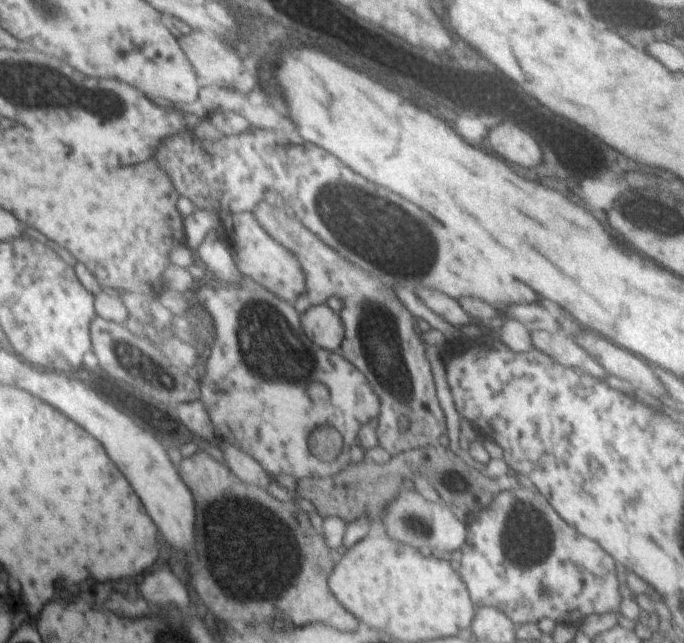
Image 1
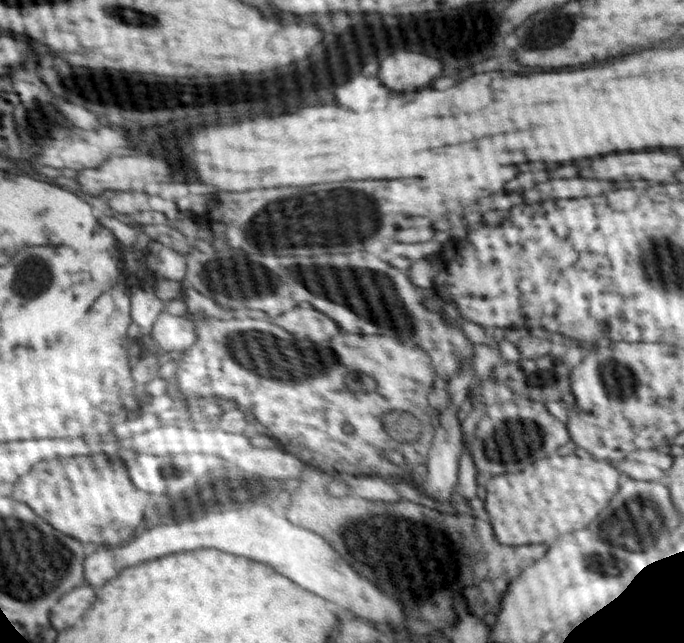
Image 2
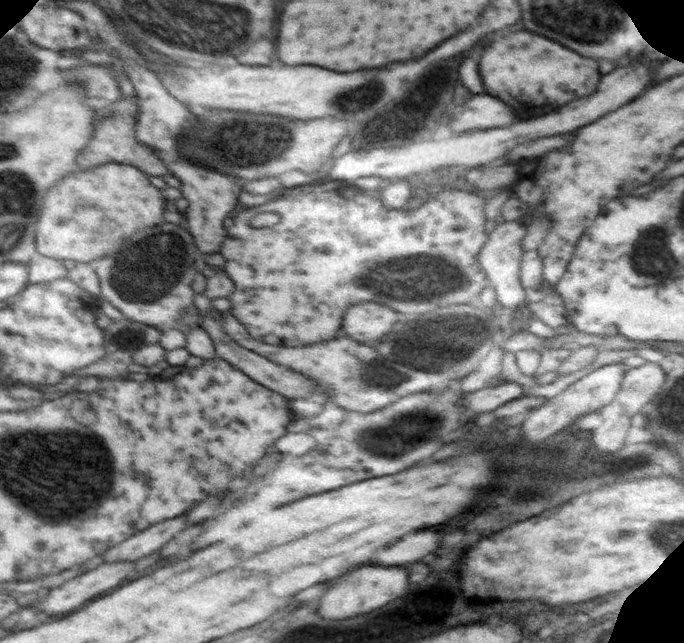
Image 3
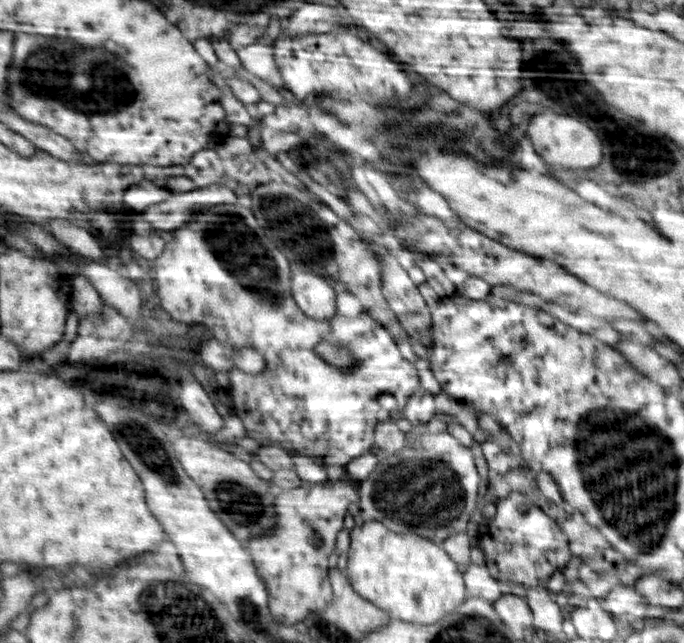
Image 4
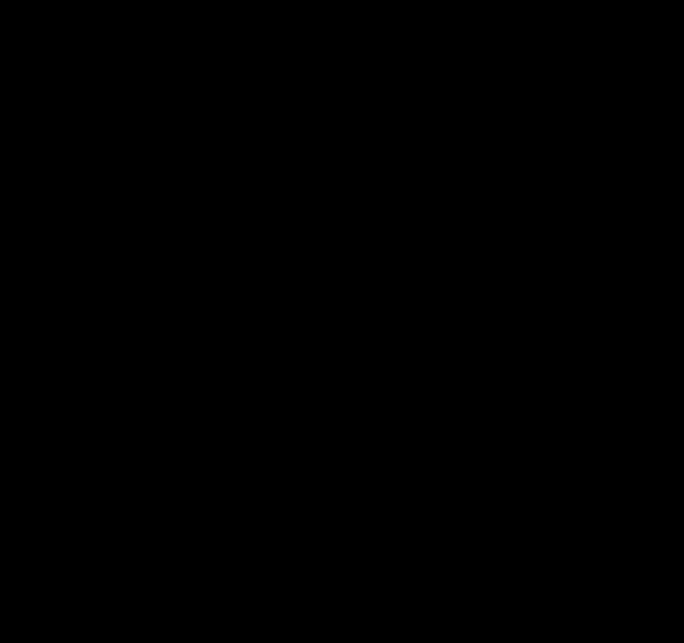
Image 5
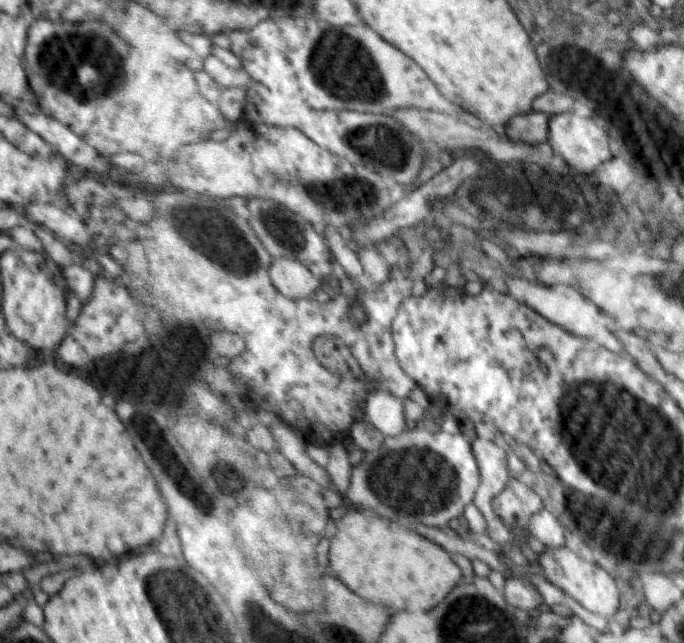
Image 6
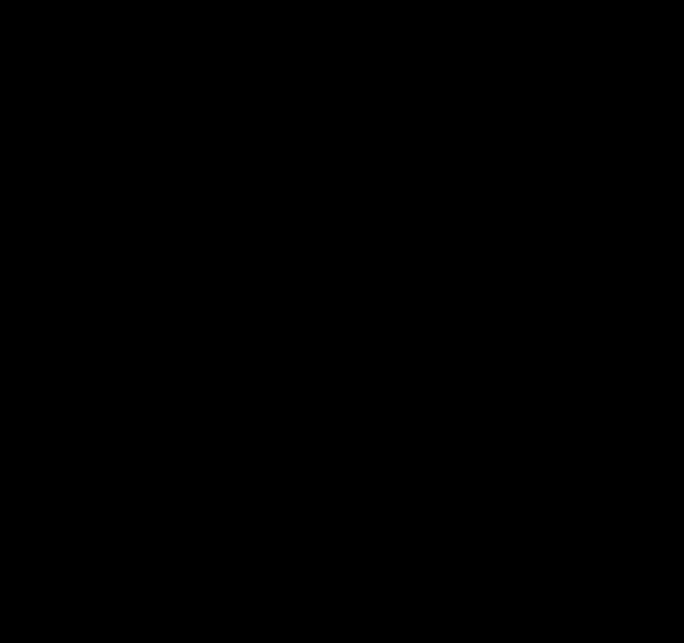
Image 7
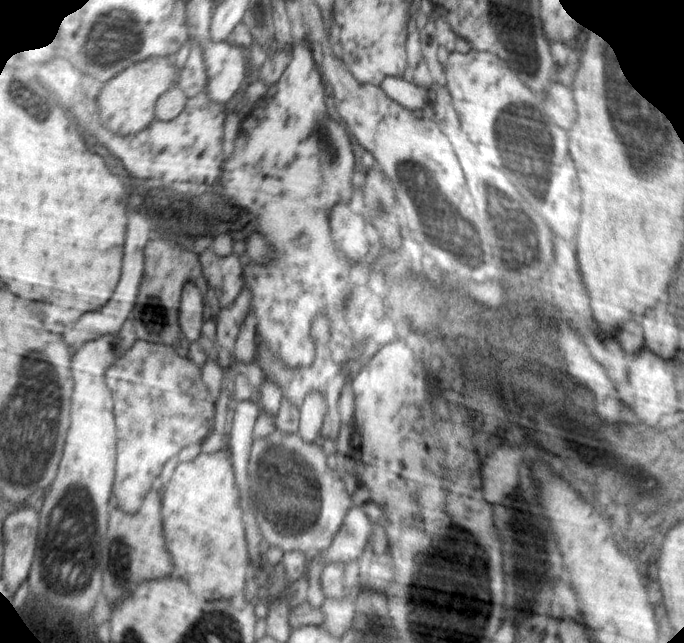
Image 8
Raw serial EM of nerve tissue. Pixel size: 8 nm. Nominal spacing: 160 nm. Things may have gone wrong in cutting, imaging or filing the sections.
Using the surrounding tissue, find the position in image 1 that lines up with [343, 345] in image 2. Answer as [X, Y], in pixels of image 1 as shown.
[329, 351]

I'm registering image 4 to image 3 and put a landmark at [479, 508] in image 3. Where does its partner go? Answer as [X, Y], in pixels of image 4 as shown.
[420, 110]

